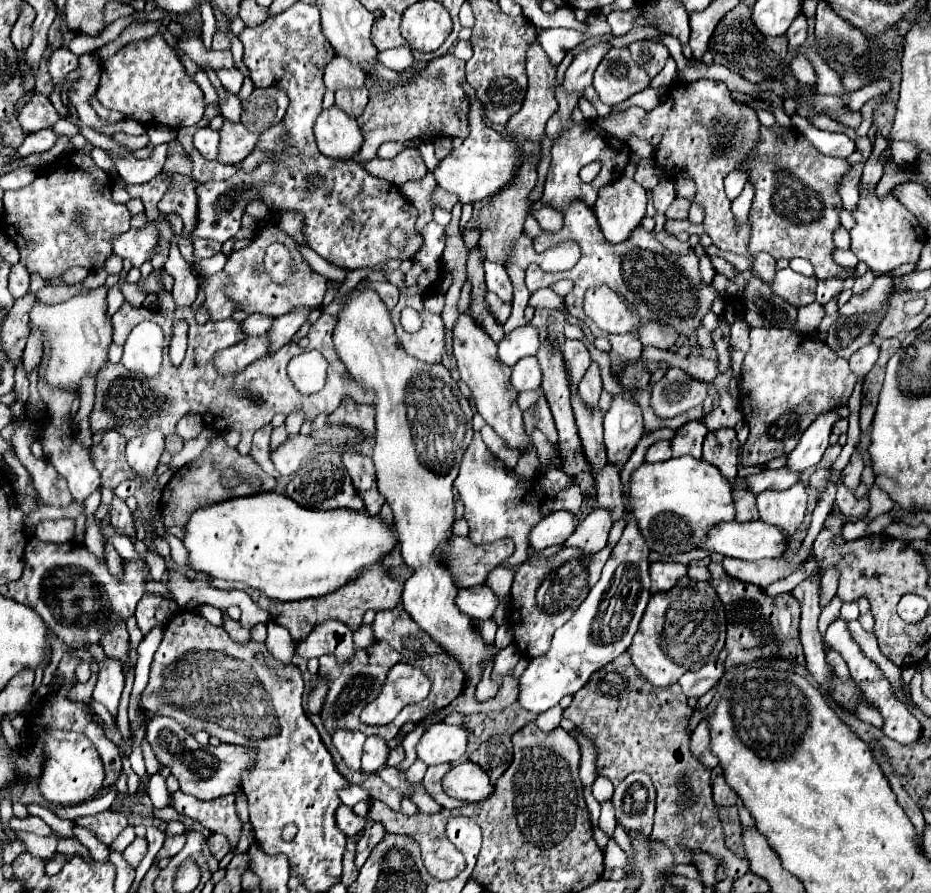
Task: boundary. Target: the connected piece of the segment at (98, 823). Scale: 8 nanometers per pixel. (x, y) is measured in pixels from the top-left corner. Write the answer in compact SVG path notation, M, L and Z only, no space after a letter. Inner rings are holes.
M107 809L93 817L79 817L79 819L75 819L75 823L89 827L91 831L95 831L99 841L103 841L105 845L111 845L113 839L127 827L127 817L119 811Z

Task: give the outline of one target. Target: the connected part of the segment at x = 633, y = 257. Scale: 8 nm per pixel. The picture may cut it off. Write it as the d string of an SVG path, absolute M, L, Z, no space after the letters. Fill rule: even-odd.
M571 201L571 205L563 211L565 223L563 229L557 233L543 231L539 237L533 239L533 247L537 253L545 251L547 247L555 245L557 241L575 239L581 245L581 259L571 271L565 273L545 273L539 265L527 267L527 289L535 293L537 289L547 287L547 281L559 281L559 279L571 279L575 285L565 297L567 311L585 321L593 335L605 337L605 331L601 331L585 313L583 313L583 293L593 285L609 285L617 295L621 295L643 319L647 321L659 321L673 325L681 335L695 333L695 327L701 323L701 319L709 313L713 299L717 297L715 289L711 285L703 285L699 279L699 259L695 253L691 255L673 255L669 253L651 233L647 233L643 227L637 227L635 233L627 239L627 243L611 245L605 241L597 217L593 209L583 201Z

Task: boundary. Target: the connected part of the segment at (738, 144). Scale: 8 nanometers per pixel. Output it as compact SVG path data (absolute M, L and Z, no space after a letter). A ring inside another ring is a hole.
M699 79L695 83L677 81L677 85L669 87L667 101L657 105L653 111L645 111L641 107L629 107L623 111L623 119L619 119L617 111L611 111L605 117L595 117L597 125L607 131L615 133L621 141L627 141L629 135L637 135L647 139L655 147L655 159L667 167L669 173L679 175L687 171L697 185L695 203L703 205L705 209L705 229L713 243L737 255L745 255L753 259L751 271L763 281L771 281L775 275L775 259L767 253L749 255L747 253L747 237L749 237L749 223L737 227L731 213L731 201L723 191L723 179L729 171L735 171L739 161L747 157L759 137L759 119L753 109L737 103L731 99L731 93L723 81Z

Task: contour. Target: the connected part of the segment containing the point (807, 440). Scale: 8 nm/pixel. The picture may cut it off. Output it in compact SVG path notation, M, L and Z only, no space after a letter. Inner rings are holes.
M837 405L833 409L829 409L827 413L819 415L813 425L809 425L809 429L803 433L799 445L795 447L795 451L787 457L787 467L791 467L793 471L805 471L805 469L813 469L825 449L829 447L829 435L833 431L833 425L835 421L839 421L839 413L837 409L843 407L843 405Z

